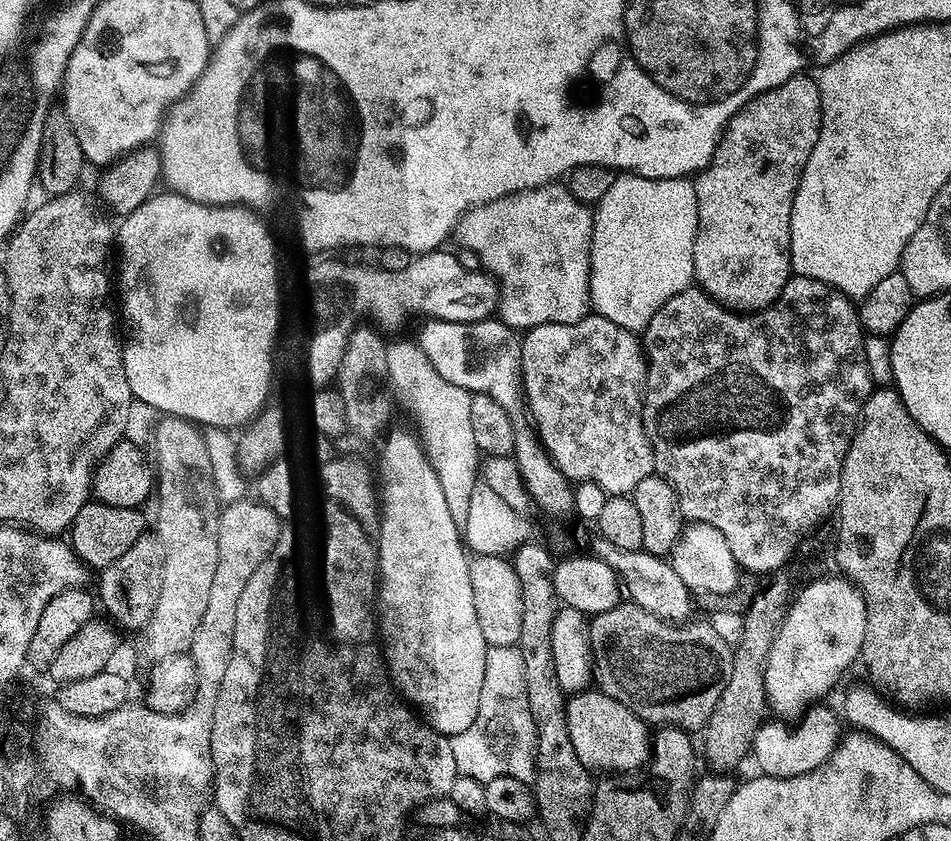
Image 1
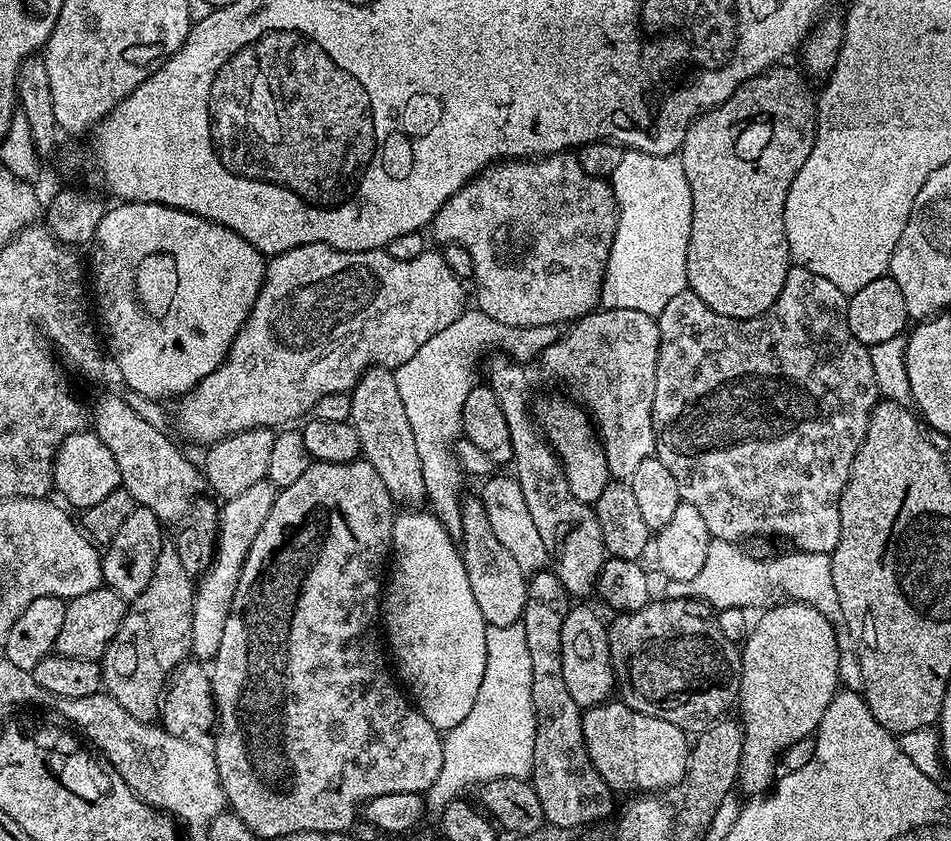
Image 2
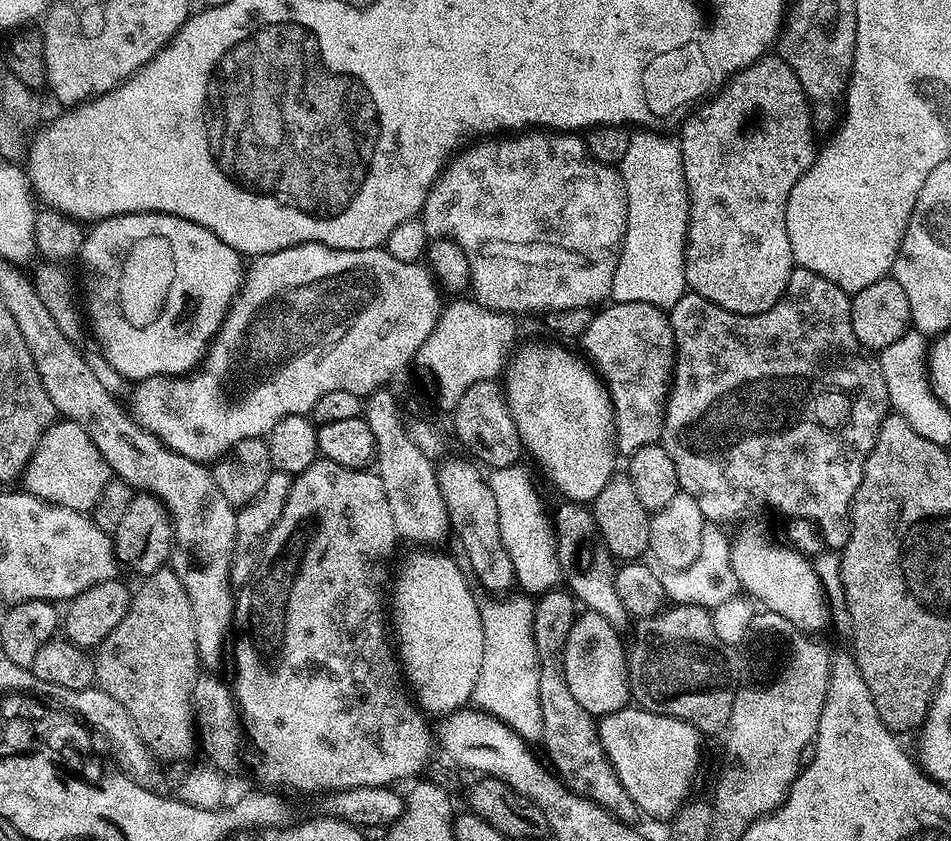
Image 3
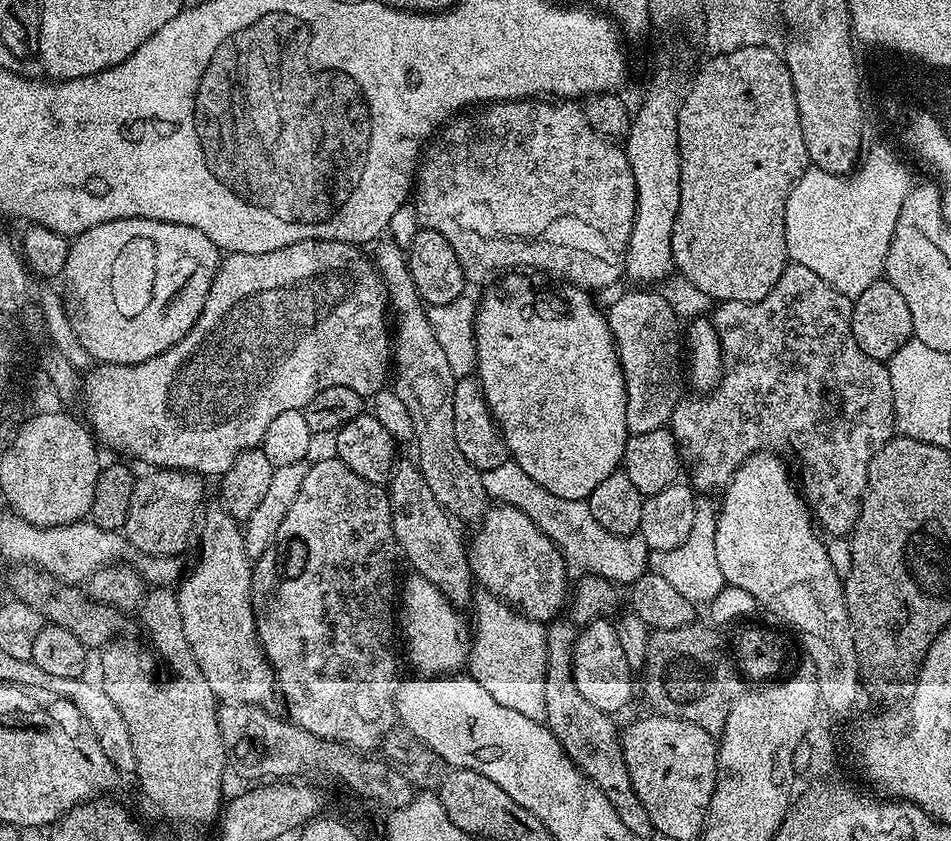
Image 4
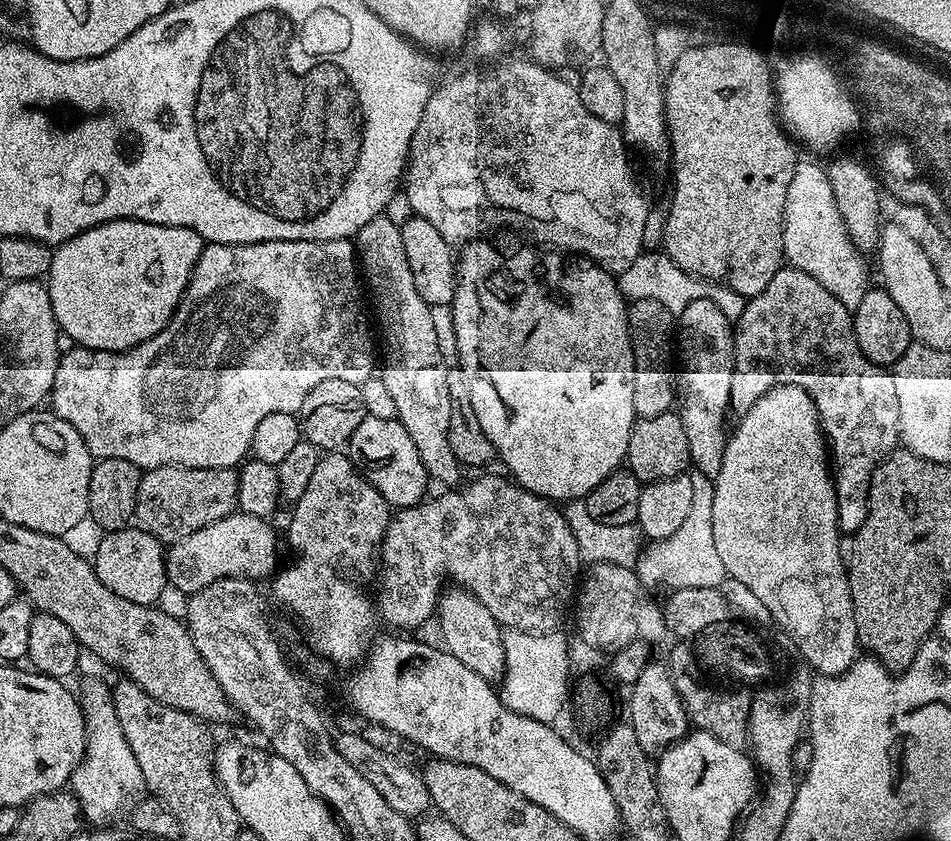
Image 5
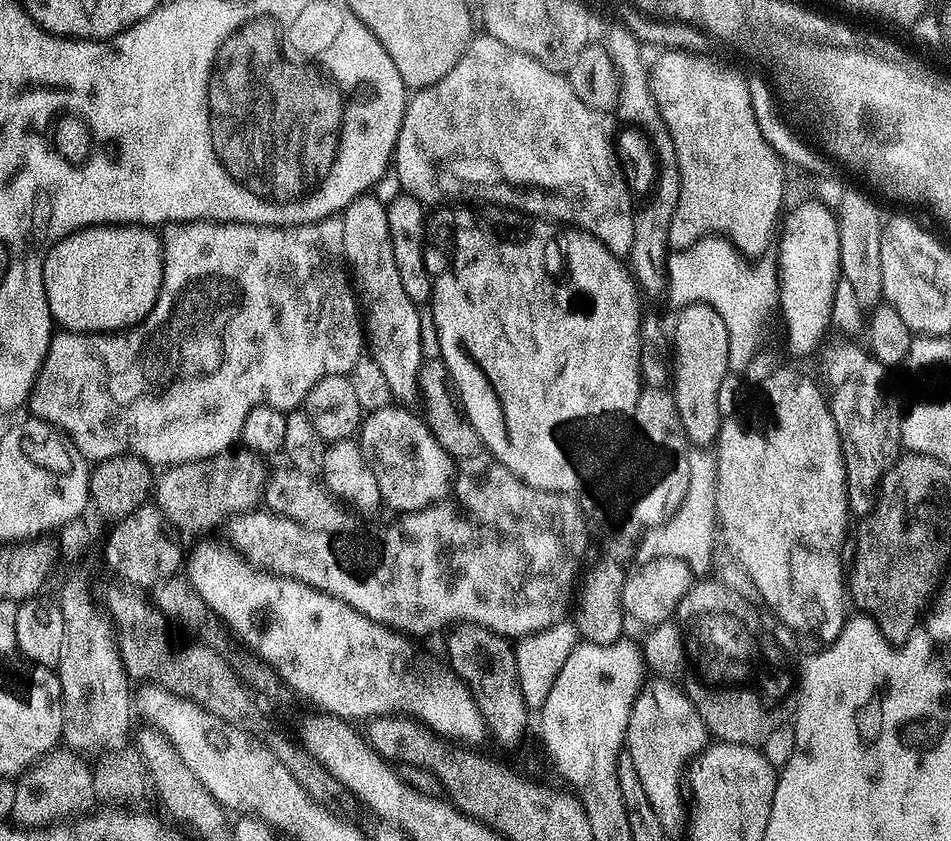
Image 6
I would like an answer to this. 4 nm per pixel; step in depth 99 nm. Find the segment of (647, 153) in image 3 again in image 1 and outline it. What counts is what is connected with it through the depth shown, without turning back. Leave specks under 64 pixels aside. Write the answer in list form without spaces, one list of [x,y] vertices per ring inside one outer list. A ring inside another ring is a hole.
[[[635,174],[617,175],[614,186],[595,205],[592,223],[592,273],[590,308],[595,315],[610,318],[618,326],[643,333],[650,318],[674,294],[686,290],[694,280],[694,238],[698,234],[696,186],[688,178],[654,178]]]

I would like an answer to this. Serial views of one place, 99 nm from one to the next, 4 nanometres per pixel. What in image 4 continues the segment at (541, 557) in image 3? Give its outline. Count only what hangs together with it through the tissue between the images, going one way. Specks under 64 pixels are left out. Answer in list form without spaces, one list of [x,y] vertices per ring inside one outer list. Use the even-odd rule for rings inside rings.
[[[511,458],[506,462],[502,462],[502,466],[494,466],[494,470],[481,472],[480,477],[486,494],[493,501],[509,504],[518,510],[522,510],[522,514],[526,514],[526,518],[534,521],[556,543],[560,553],[564,556],[564,563],[568,565],[573,573],[598,575],[611,581],[615,586],[622,586],[622,584],[631,586],[649,571],[648,555],[650,550],[644,539],[638,534],[631,536],[610,534],[610,530],[606,530],[606,526],[602,526],[594,519],[594,514],[590,514],[590,506],[587,500],[558,498],[558,494],[550,494],[550,490],[542,490],[542,486],[538,486],[538,482],[534,482],[534,478],[530,478],[530,474],[526,474],[526,470],[522,470],[522,466],[518,466],[516,461]]]

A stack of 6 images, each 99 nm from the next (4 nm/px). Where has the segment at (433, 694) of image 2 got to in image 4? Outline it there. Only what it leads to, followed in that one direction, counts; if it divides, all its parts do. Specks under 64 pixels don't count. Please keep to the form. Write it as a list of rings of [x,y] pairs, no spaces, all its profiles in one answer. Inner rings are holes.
[[[409,575],[398,596],[398,632],[404,635],[408,656],[424,676],[456,674],[465,667],[470,651],[470,632],[464,629],[457,605],[451,604],[426,577]],[[404,588],[404,593],[403,592]],[[401,595],[401,596],[400,596]]]

